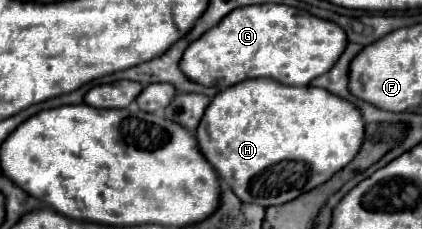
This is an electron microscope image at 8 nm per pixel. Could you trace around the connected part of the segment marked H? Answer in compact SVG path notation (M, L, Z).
M250 79L220 91L212 99L198 125L196 139L204 157L218 171L220 179L224 179L238 195L238 199L270 207L288 203L302 193L312 191L348 165L364 143L364 121L358 107L328 93L326 89L316 89L312 85L288 87L274 79Z

